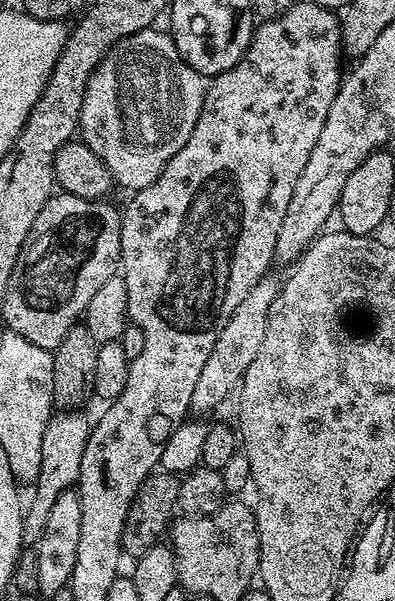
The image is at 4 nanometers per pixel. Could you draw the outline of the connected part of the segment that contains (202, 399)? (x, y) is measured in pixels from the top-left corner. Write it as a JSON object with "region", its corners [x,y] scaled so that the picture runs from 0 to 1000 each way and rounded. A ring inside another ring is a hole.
{"region":[[[681,454],[613,494],[613,507],[582,521],[582,534],[552,554],[552,567],[542,567],[542,581],[532,581],[532,594],[522,594],[522,609],[501,626],[491,641],[491,661],[484,682],[537,684],[577,656],[595,652],[618,629],[623,614],[633,614],[633,601],[653,594],[653,581],[663,581],[663,561],[673,561],[684,507],[694,507],[699,493],[709,488],[711,466],[696,464],[696,456]]]}

